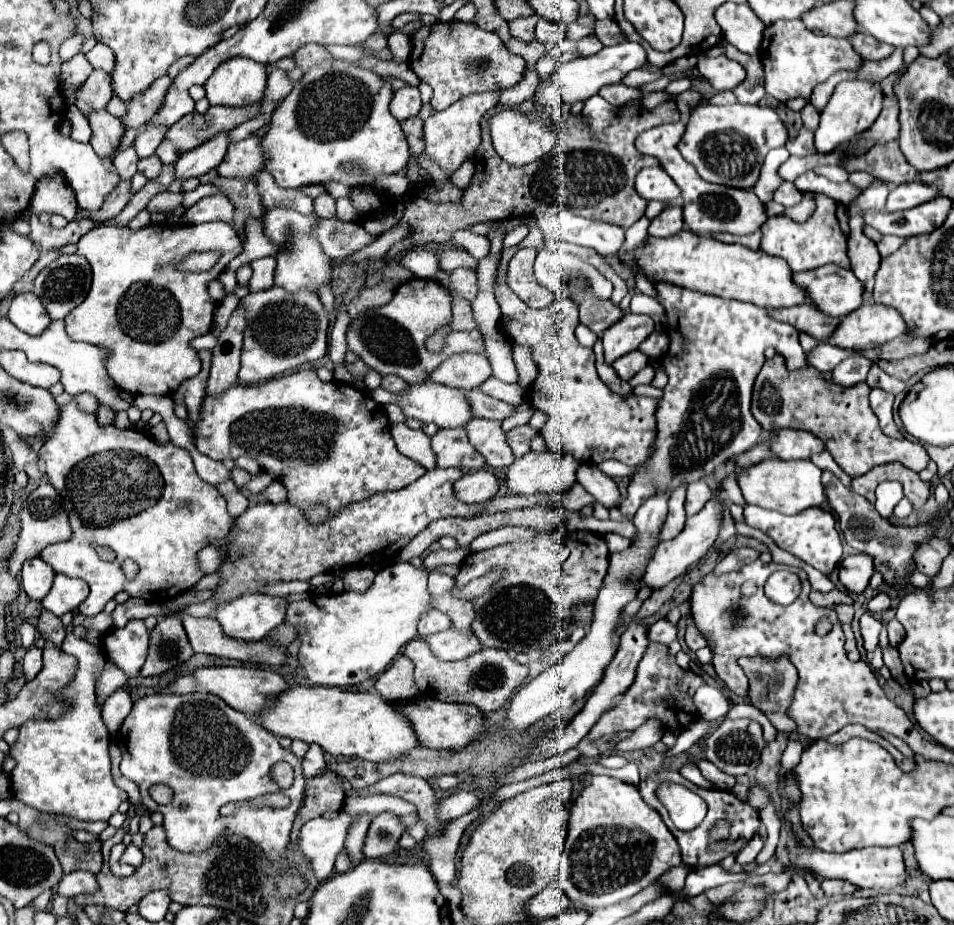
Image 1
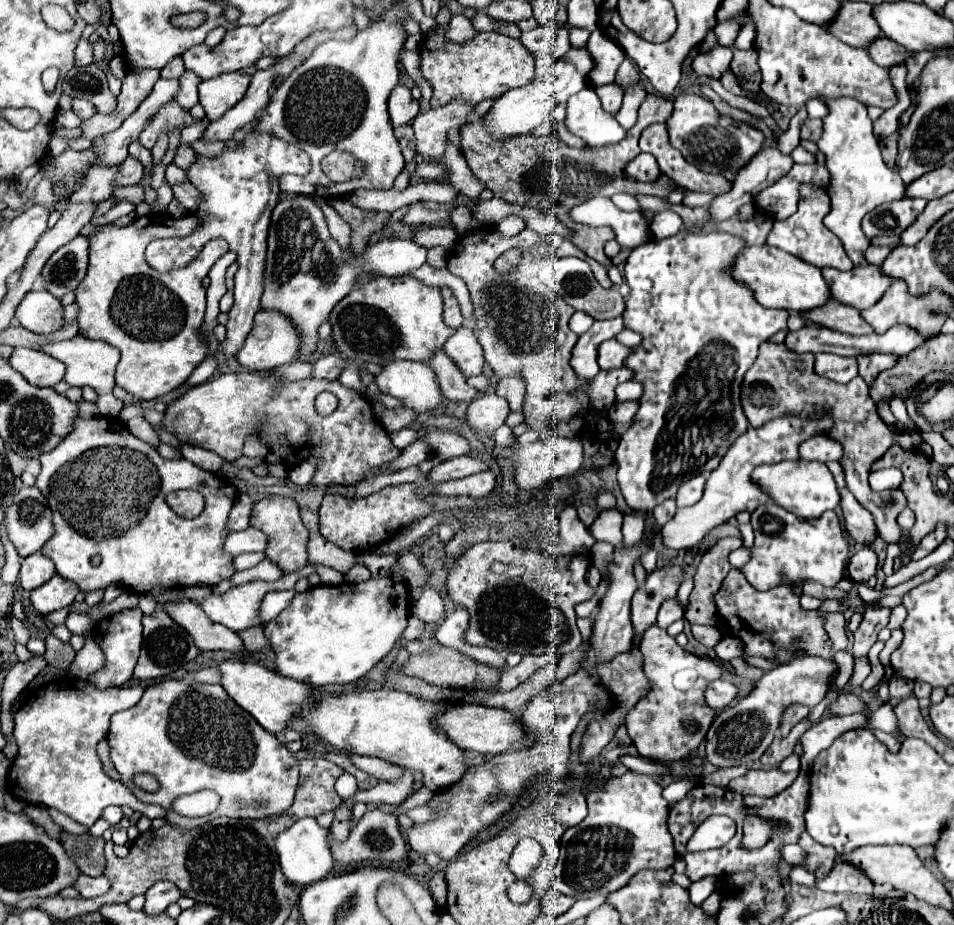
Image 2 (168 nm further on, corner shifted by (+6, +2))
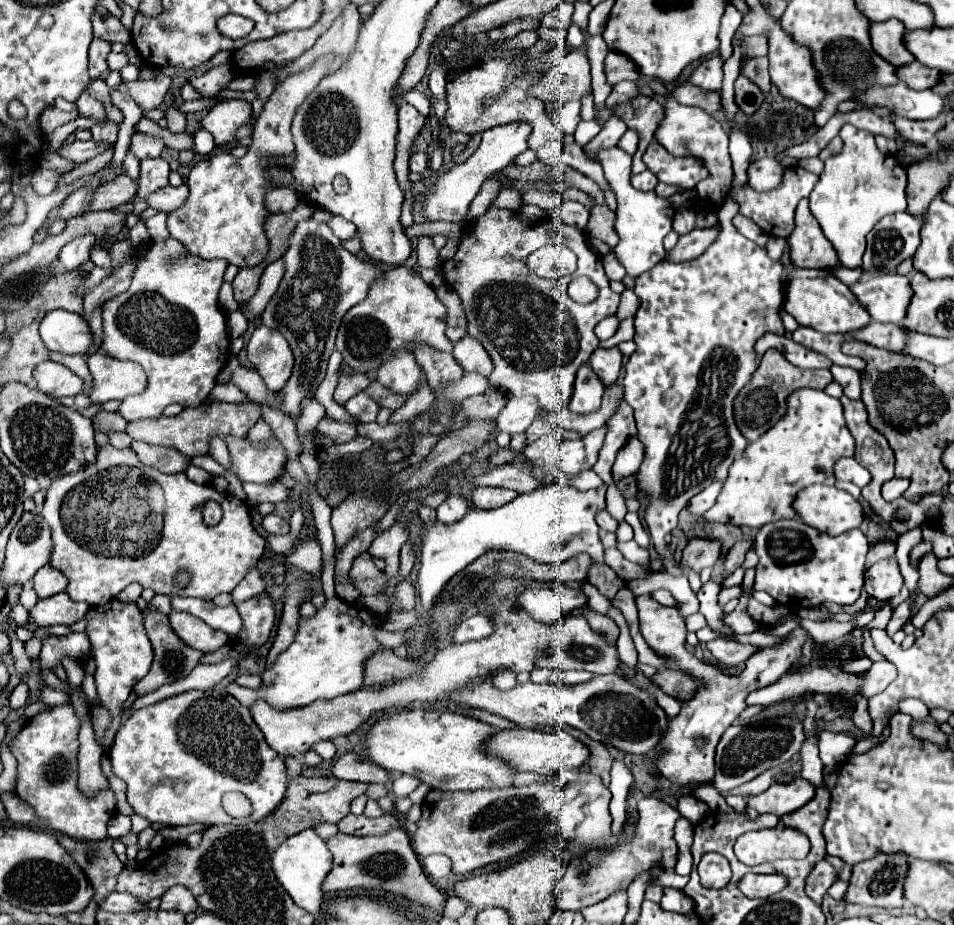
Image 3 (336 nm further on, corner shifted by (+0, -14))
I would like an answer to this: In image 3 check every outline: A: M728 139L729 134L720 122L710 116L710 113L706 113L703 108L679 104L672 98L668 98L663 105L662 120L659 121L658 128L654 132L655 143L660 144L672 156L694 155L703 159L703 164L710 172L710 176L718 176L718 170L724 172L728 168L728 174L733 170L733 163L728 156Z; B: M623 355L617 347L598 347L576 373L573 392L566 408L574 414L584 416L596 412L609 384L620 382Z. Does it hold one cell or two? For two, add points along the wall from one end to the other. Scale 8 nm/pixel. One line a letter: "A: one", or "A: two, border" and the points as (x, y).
A: one
B: two, border (588, 363), (596, 376), (606, 389)

